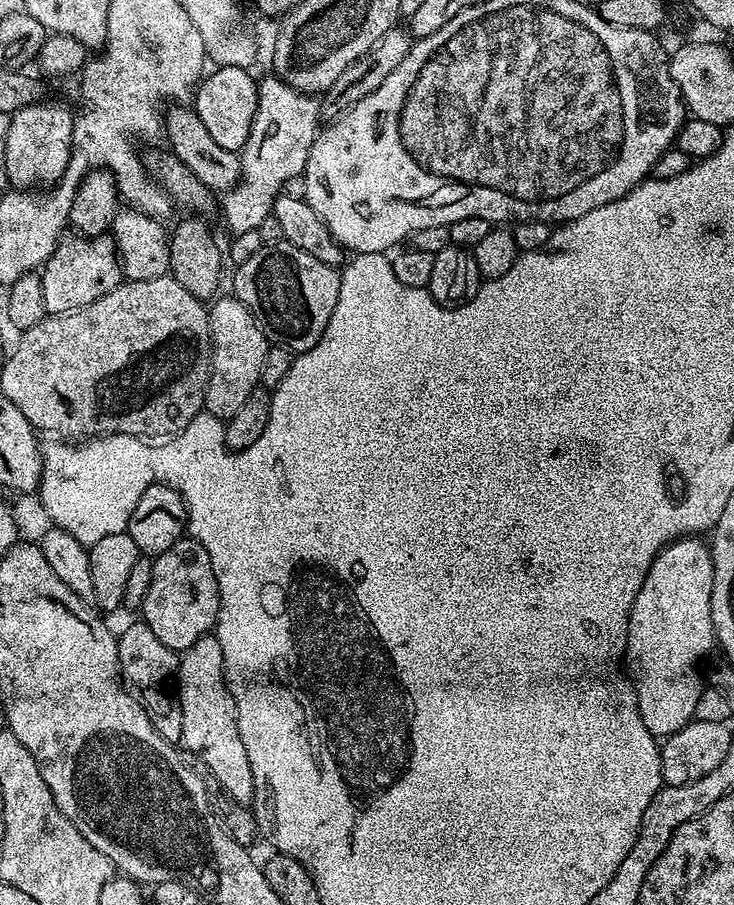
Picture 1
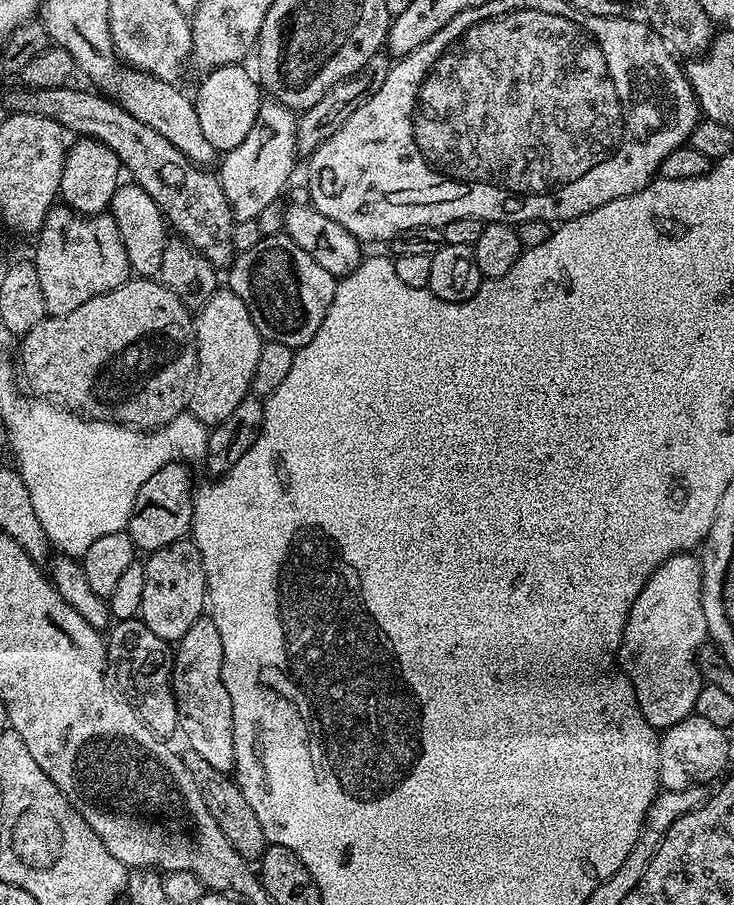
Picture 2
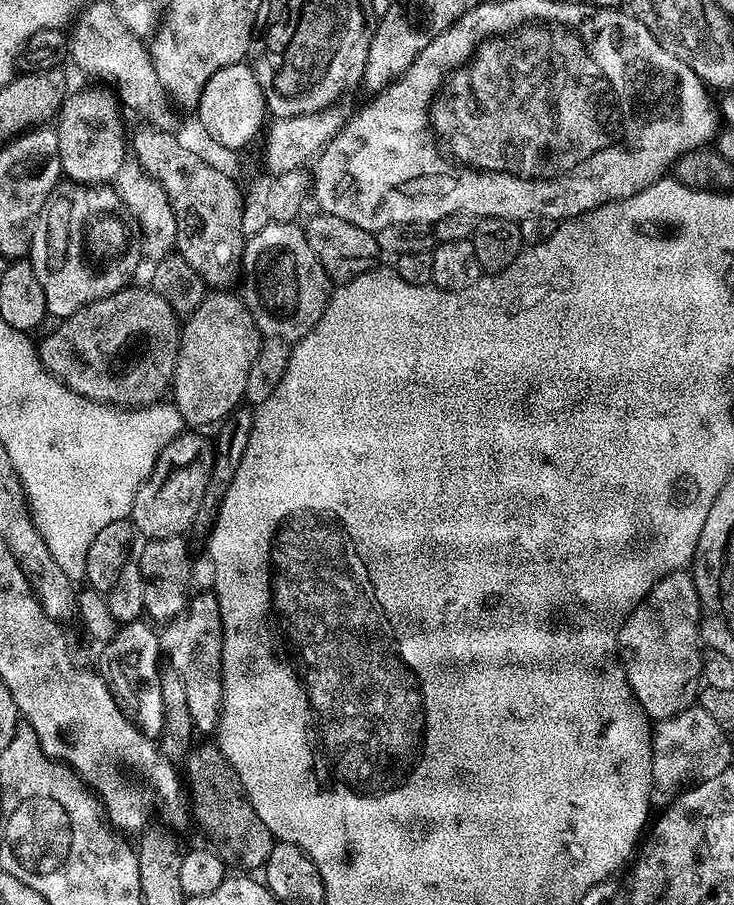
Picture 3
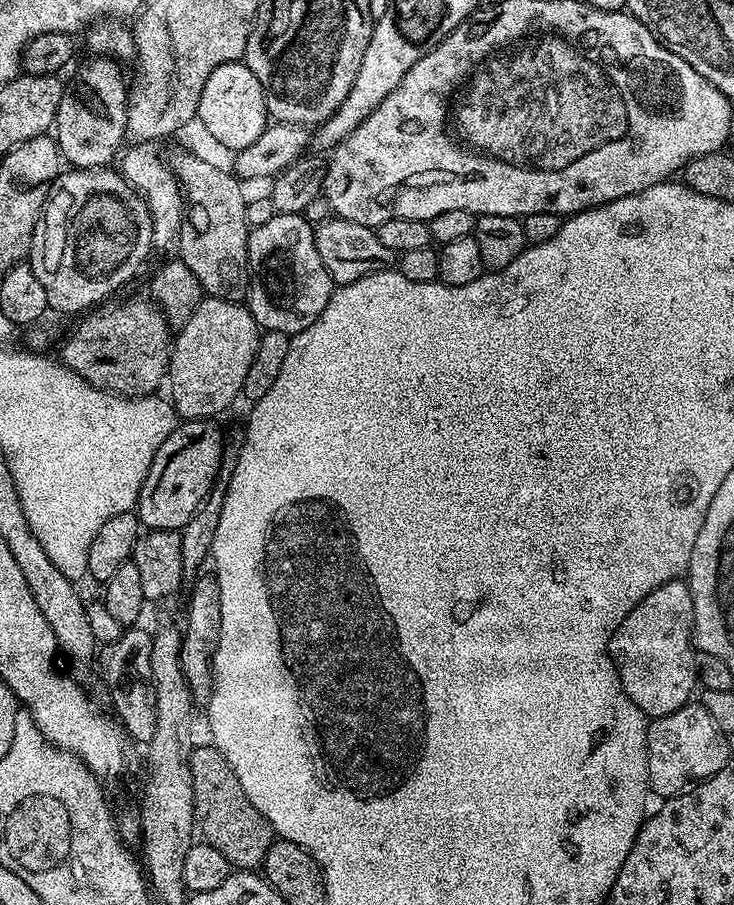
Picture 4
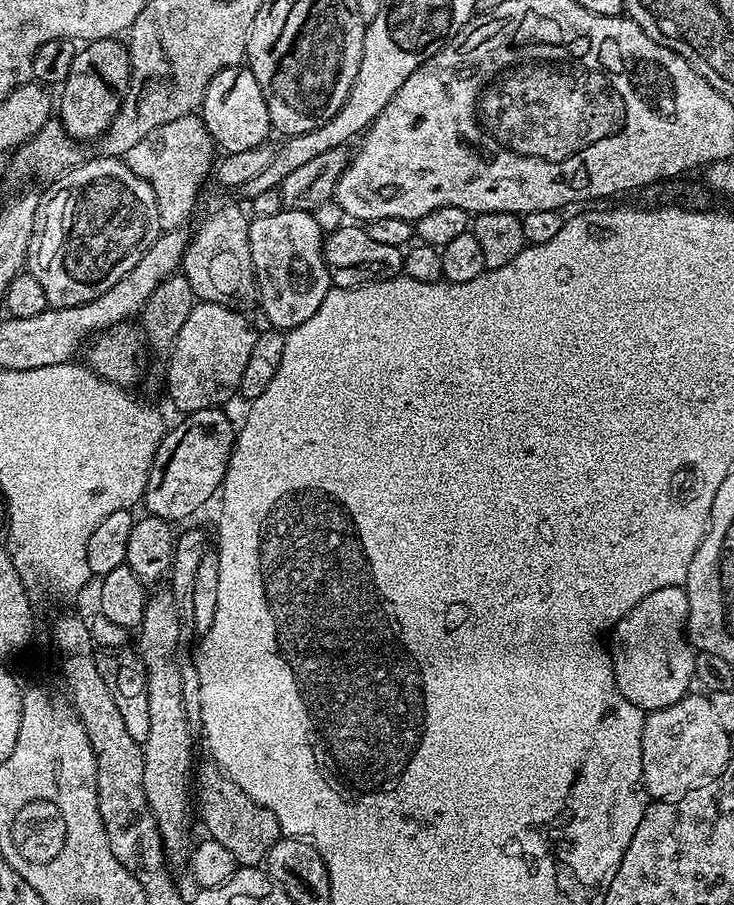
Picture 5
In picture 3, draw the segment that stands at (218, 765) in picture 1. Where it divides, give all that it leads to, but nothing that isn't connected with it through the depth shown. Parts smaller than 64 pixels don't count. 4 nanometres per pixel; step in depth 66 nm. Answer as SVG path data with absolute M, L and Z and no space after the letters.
M197 591L188 601L188 607L179 621L180 633L172 644L171 671L178 674L182 684L182 691L186 694L186 710L192 719L192 727L197 733L215 733L221 723L221 709L224 707L224 677L220 674L222 666L222 642L224 641L224 627L222 626L222 614L218 606L218 598L215 591Z

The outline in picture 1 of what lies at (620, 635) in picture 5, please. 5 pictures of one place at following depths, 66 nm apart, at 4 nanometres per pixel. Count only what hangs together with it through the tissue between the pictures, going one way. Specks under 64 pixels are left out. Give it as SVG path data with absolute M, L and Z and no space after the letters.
M703 539L676 540L660 551L646 574L646 582L642 582L642 590L638 590L638 598L634 598L628 619L628 636L624 639L623 655L626 675L632 682L632 689L636 691L642 722L646 722L646 730L650 730L650 734L657 738L673 736L692 723L702 687L702 661L714 648L710 610L714 562L711 547L700 540Z

